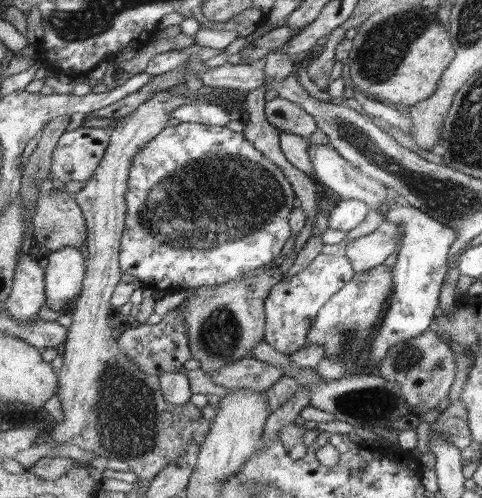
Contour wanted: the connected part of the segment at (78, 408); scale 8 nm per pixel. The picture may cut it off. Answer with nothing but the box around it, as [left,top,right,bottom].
[51,90,212,481]

